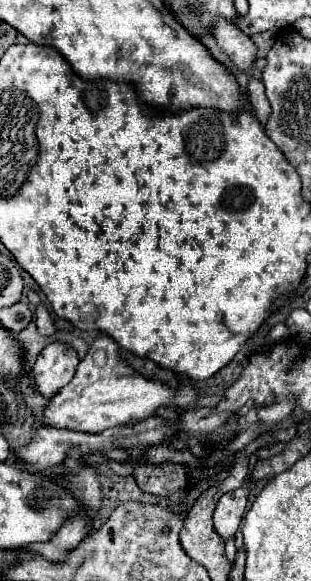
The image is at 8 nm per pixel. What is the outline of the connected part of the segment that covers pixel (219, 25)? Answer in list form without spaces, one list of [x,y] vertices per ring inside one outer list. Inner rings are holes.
[[[216,21],[214,25],[214,39],[218,47],[230,57],[230,61],[244,73],[252,69],[256,63],[258,47],[252,43],[250,37],[246,37],[232,21]]]

